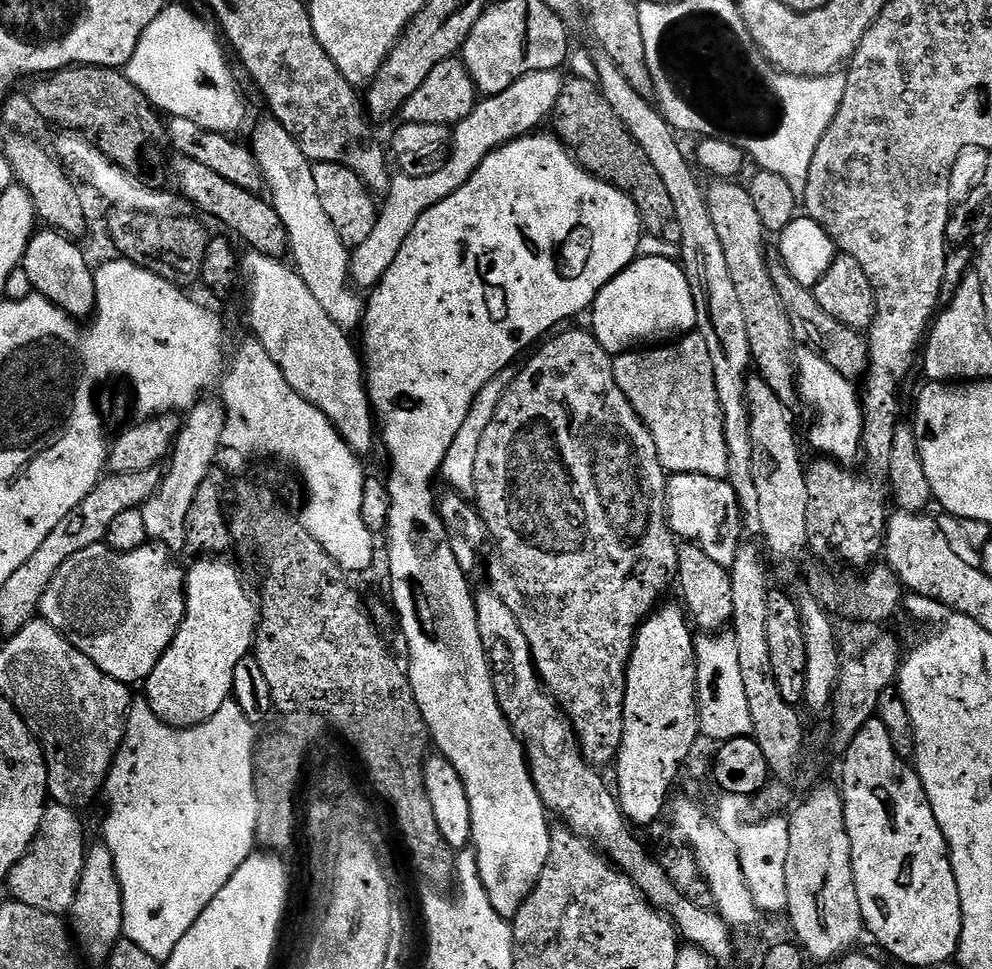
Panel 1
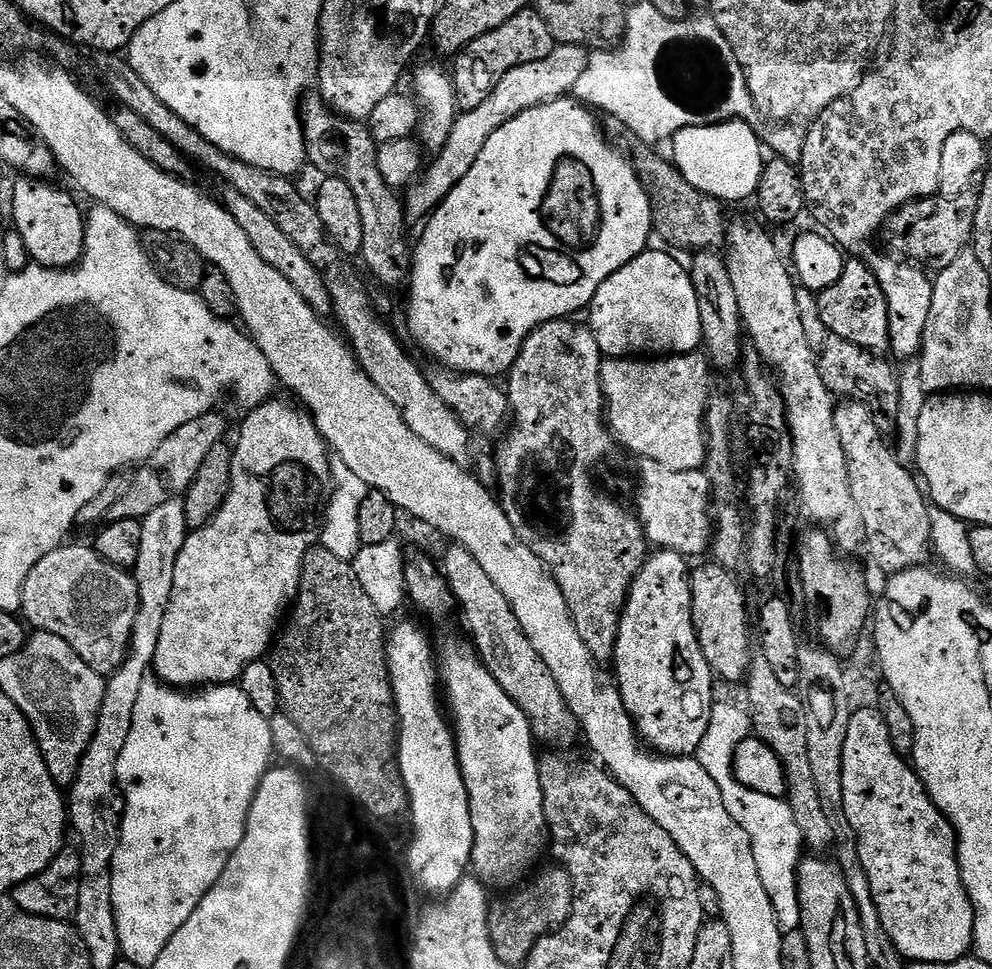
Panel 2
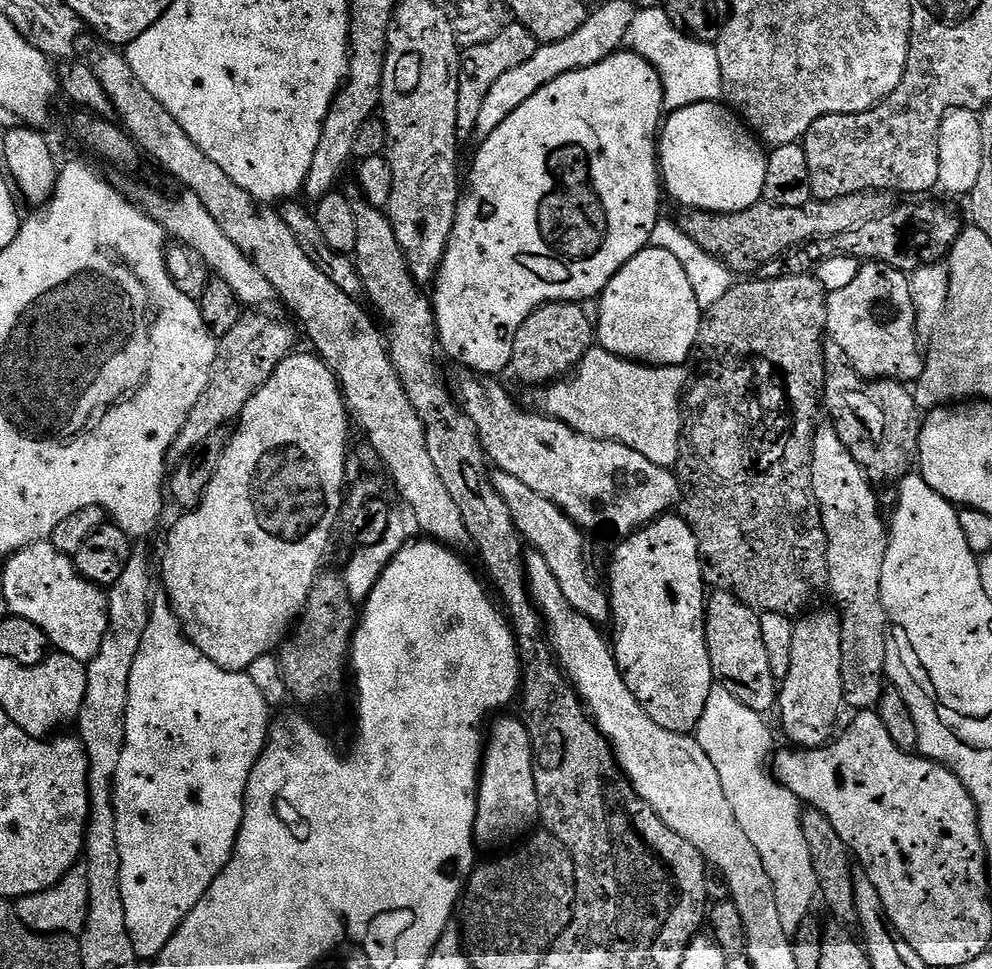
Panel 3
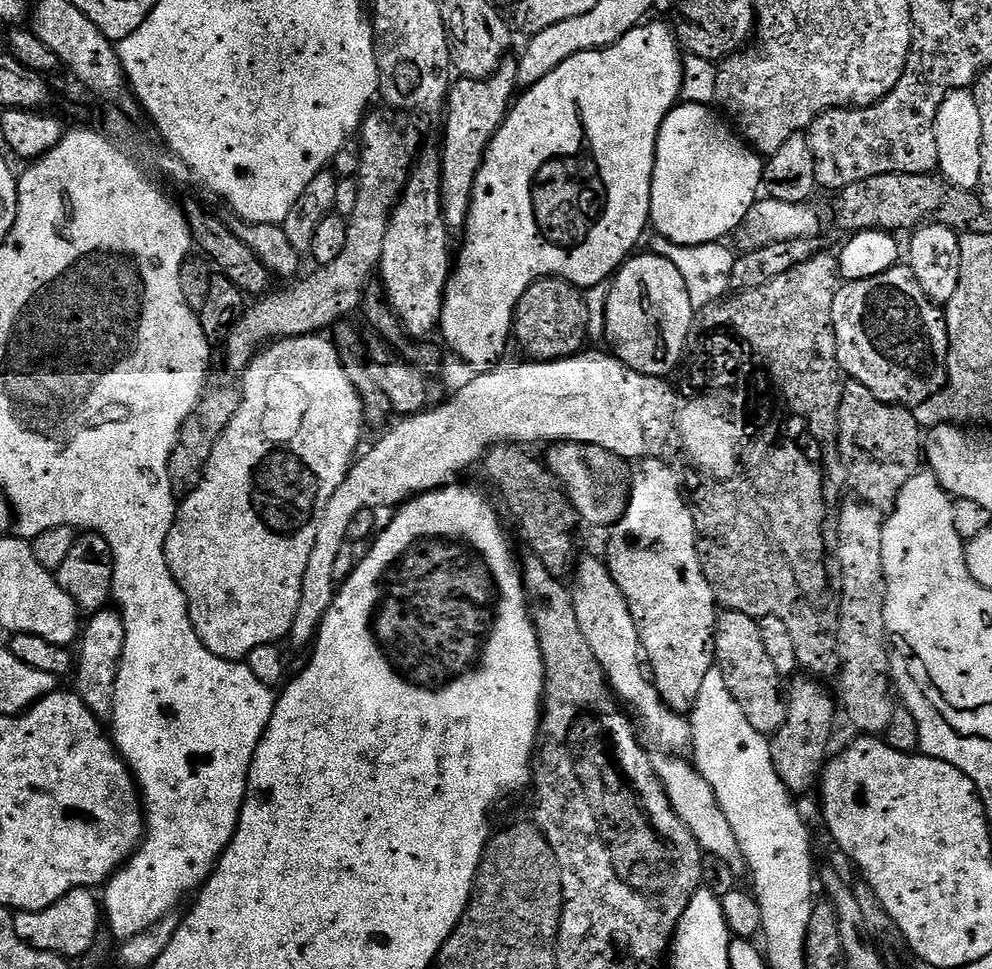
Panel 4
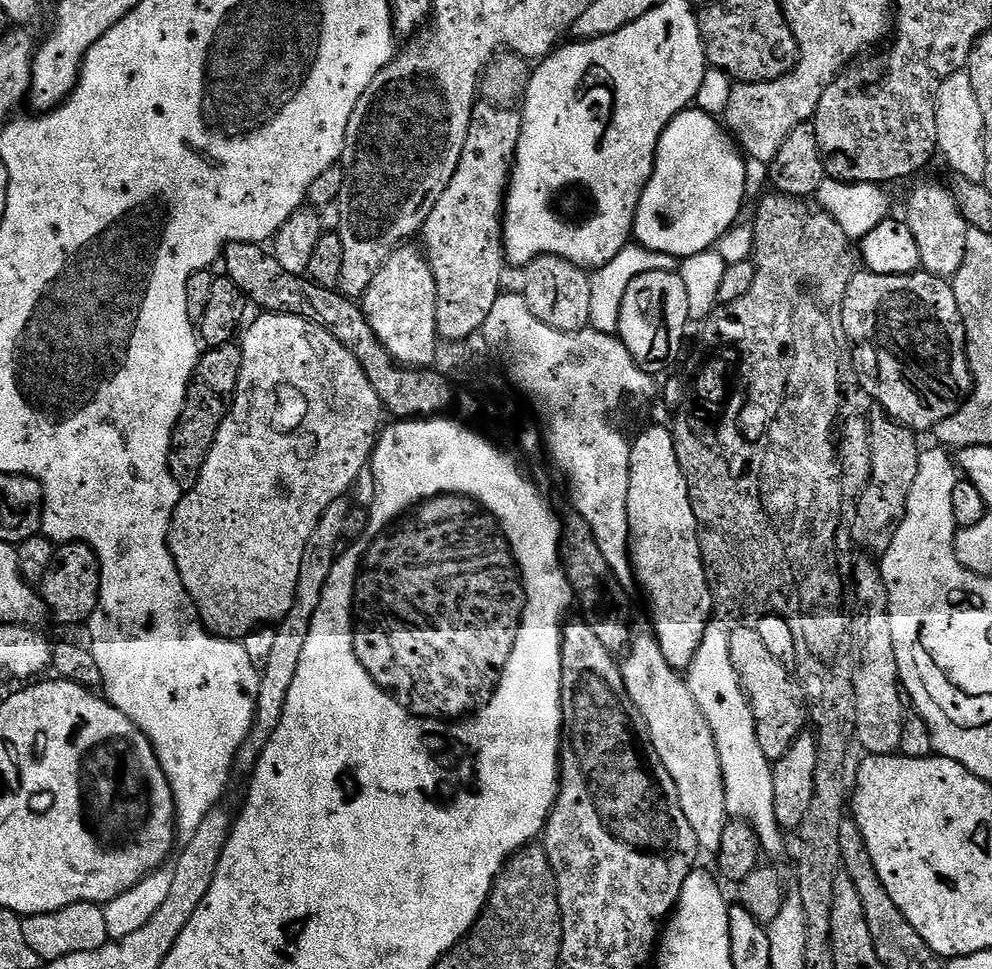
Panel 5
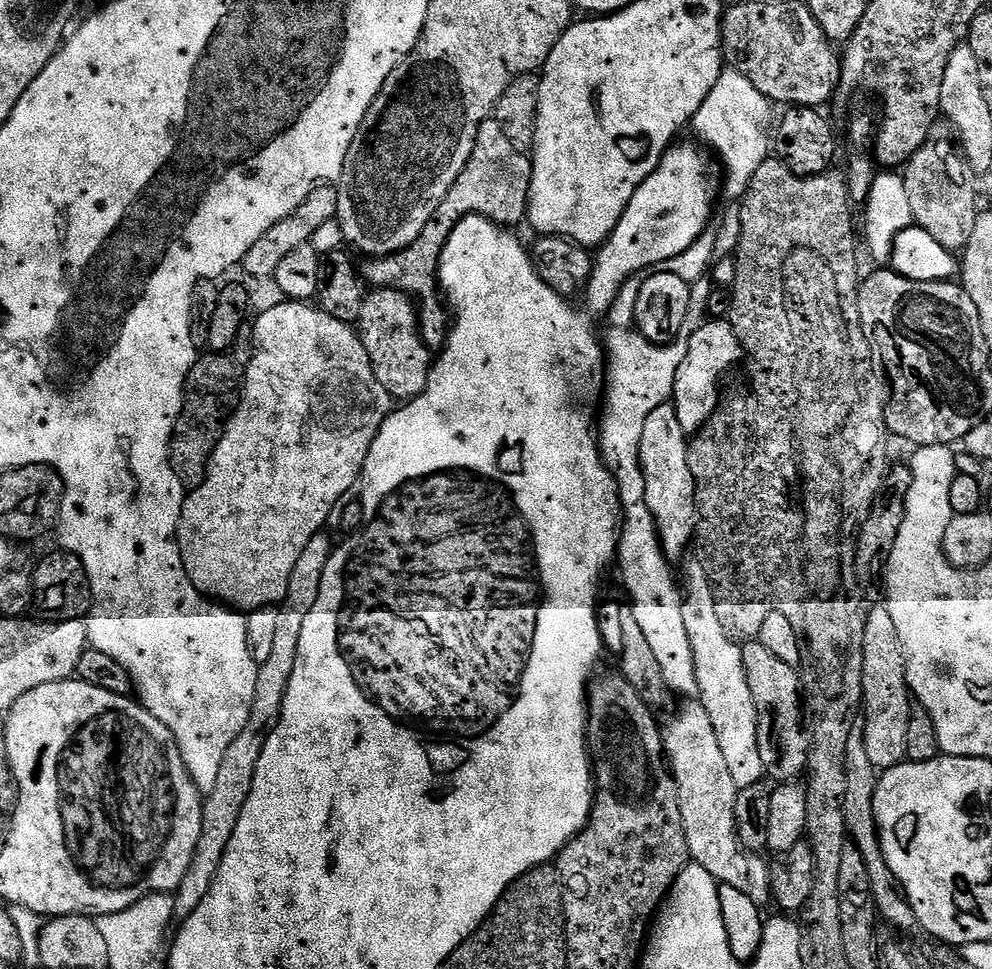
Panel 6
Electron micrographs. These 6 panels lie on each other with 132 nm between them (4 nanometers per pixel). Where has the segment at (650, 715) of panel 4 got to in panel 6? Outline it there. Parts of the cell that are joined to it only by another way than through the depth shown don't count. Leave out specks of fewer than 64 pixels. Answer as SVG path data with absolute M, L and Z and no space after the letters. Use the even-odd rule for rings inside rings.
M688 702L684 709L669 722L664 732L664 750L667 763L676 779L682 810L682 826L686 830L689 857L698 866L710 870L717 884L725 888L733 888L746 894L750 902L764 906L772 900L773 869L763 859L763 855L749 852L739 840L735 822L735 800L738 791L738 778L730 774L730 766L726 766L726 757L722 755L722 746L718 742L718 734L714 734L714 722L710 722L710 714L699 702Z

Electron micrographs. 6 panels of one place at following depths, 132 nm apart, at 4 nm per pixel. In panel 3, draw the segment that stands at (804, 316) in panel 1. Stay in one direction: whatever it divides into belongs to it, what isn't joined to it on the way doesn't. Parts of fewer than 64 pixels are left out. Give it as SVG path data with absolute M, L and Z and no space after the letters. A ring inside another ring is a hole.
M831 342L824 346L824 390L822 404L833 416L834 426L838 430L838 438L842 438L842 446L854 454L854 462L862 465L868 473L869 480L877 485L899 482L917 467L920 455L921 409L916 406L915 395L908 392L903 383L894 380L865 380L854 370L854 366L842 354L842 346Z

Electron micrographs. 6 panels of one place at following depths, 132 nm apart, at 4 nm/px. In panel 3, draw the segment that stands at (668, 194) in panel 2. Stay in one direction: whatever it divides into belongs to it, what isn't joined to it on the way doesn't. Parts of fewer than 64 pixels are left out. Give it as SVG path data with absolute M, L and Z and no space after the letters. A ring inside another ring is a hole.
M855 192L838 200L814 198L804 208L783 208L761 202L741 212L692 210L678 225L691 241L696 242L710 258L724 264L731 273L756 274L763 264L789 252L794 246L807 240L825 240L834 234L853 232L858 226L881 216L893 204L893 197L883 192Z

